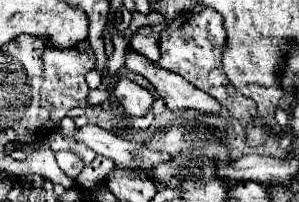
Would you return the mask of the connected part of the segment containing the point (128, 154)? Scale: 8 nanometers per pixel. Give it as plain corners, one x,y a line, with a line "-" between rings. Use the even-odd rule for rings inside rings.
91,123
77,129
75,139
83,141
95,153
113,159
117,167
141,167
141,169
149,171
159,161
169,159
169,155
161,155
161,153
141,147
141,143
135,135
133,137
117,137
111,131
105,131

